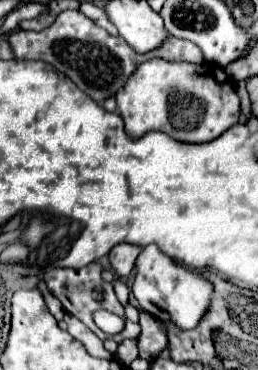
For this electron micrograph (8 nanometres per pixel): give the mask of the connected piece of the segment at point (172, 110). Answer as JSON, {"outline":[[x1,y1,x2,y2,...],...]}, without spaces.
{"outline":[[151,58,151,60,143,62,143,64,139,64,137,70,135,70,135,72,129,76,129,80,125,82,125,86,123,86,121,90,117,90,115,100,117,100,117,112,123,116,123,120,125,120,125,130,127,130,129,136,141,136,141,134,145,134,145,132,149,132,149,130,161,130,161,132,165,132,165,134,169,134,171,138,181,140,181,142,209,142,209,140,221,136,227,128,235,126,235,124,239,122,239,112,241,112,241,108,239,108,239,96,237,96,237,92,235,92,235,88,233,88,233,84,231,84,229,78,217,78,215,72,213,72,213,68,209,68,209,66,201,68,199,64,173,62,173,60,163,60,163,58]]}

